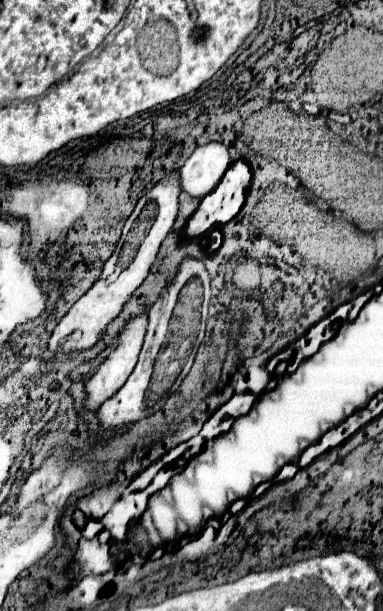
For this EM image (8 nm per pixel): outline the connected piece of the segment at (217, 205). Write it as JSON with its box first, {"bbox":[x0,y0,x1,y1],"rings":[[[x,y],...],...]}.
{"bbox":[184,159,252,237],"rings":[[[244,159],[234,161],[220,179],[220,185],[216,185],[216,189],[212,189],[212,193],[202,199],[196,217],[188,221],[184,233],[188,237],[190,235],[198,237],[212,227],[224,225],[230,219],[234,219],[246,201],[250,185],[252,185],[250,165]]]}

